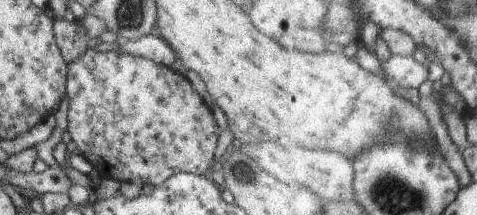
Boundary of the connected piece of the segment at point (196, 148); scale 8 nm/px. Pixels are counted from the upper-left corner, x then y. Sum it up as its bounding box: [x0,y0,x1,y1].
[64,46,220,186]

